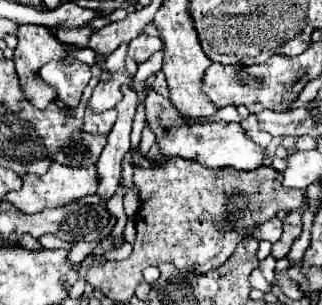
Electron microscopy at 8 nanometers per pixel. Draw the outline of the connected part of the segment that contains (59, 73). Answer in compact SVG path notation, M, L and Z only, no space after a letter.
M75 60L75 64L47 62L41 68L41 79L57 90L59 100L75 108L91 80L91 70L89 64L83 64L79 60Z

